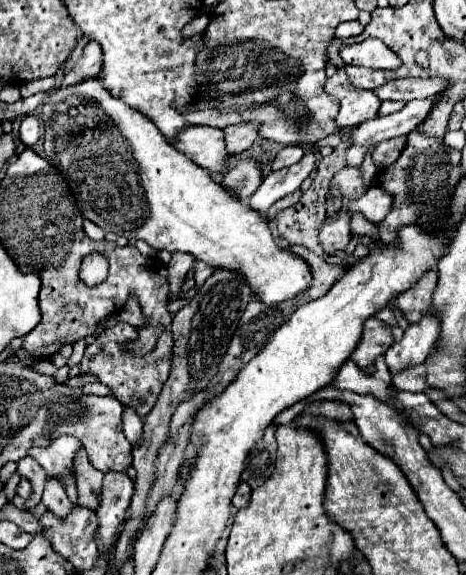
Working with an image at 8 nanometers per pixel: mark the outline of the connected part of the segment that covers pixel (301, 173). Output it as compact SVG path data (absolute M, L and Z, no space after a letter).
M308 146L304 158L298 164L294 164L290 168L282 168L278 172L272 172L268 178L264 178L262 186L252 194L252 198L248 198L250 208L260 214L266 214L268 208L276 200L298 190L300 184L304 182L304 178L310 176L314 168L316 168L316 154L314 154L312 146Z

